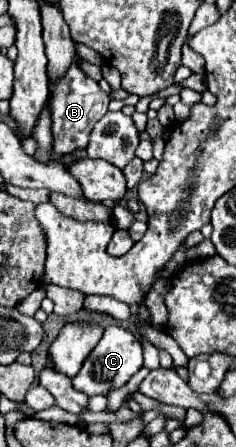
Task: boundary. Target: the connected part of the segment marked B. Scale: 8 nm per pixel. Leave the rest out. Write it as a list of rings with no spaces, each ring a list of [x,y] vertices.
[[[73,58],[73,64],[67,68],[67,72],[59,80],[49,82],[47,106],[51,112],[53,152],[55,154],[71,154],[71,152],[83,150],[87,146],[91,128],[107,112],[109,94],[105,94],[93,78],[85,76],[85,72],[79,68],[79,58]]]

